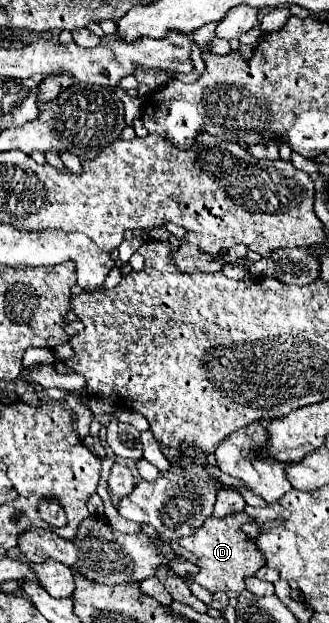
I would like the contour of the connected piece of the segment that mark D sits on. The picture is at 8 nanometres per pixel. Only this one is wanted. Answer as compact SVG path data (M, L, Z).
M235 513L227 517L211 517L207 519L193 535L187 539L179 539L179 545L189 549L197 557L197 573L189 575L191 581L197 581L201 587L205 587L209 593L237 591L241 593L245 589L245 577L255 575L259 567L265 565L265 559L255 543L249 541L249 537L239 529L243 523L249 523L251 517L245 513Z

